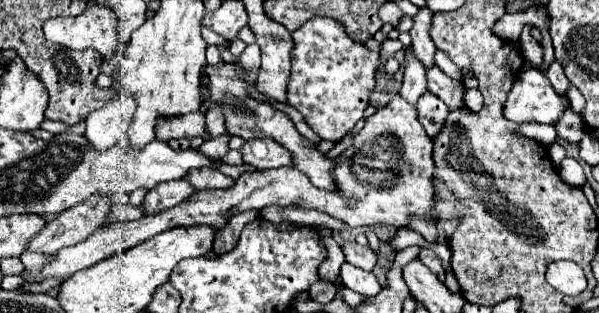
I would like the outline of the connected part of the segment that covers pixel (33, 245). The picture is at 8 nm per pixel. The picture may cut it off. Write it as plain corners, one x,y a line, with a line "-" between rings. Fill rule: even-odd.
92,195
88,201
70,207
68,211
60,213
54,221
48,221
46,227
30,241
28,249
52,255
62,247
76,245
96,229
110,223
108,211
110,211
110,197

